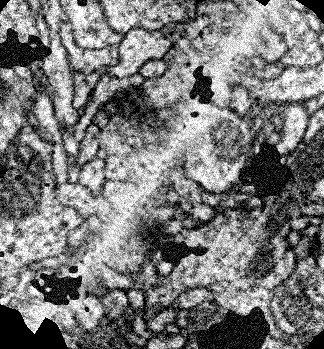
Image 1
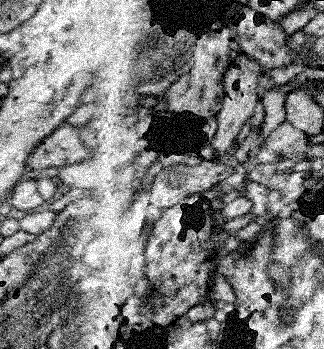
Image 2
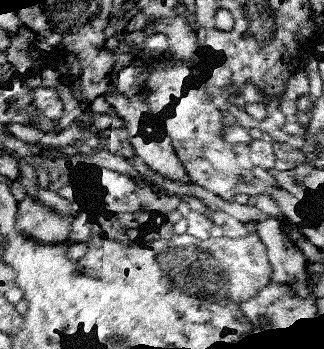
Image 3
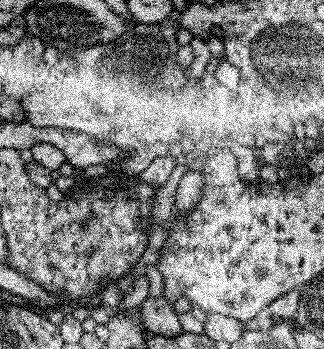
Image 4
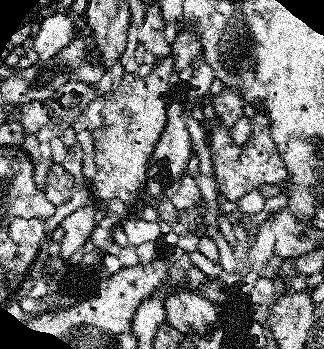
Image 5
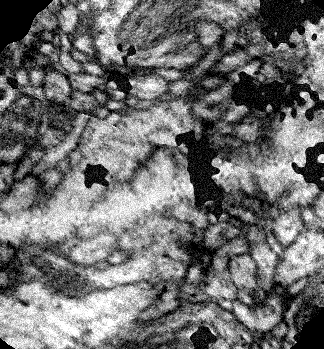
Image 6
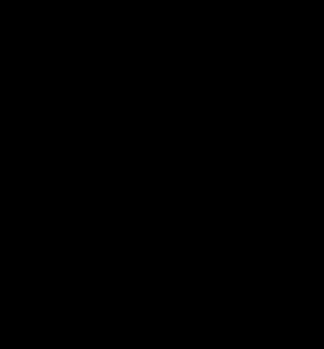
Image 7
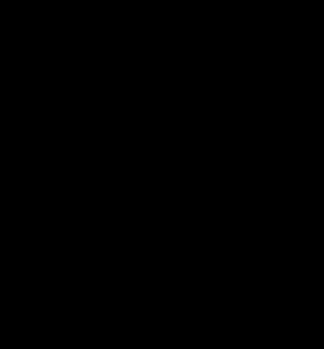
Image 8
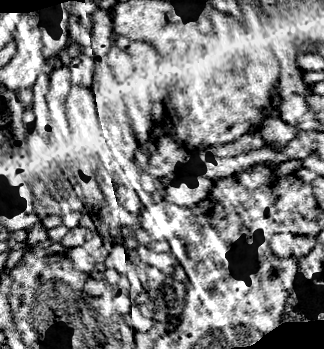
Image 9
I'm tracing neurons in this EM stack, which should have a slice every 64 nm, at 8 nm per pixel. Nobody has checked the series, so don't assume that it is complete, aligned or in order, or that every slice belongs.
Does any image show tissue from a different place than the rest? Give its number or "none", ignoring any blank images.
1

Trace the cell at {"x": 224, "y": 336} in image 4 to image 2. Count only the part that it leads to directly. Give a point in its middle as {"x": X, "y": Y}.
{"x": 24, "y": 197}

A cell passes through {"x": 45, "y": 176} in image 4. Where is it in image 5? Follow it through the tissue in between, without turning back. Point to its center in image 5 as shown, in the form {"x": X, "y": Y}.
{"x": 229, "y": 106}

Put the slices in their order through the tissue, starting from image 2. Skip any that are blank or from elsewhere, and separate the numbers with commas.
2, 3, 5, 6, 9, 4

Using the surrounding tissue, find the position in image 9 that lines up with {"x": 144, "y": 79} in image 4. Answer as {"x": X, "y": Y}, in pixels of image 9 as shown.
{"x": 72, "y": 175}

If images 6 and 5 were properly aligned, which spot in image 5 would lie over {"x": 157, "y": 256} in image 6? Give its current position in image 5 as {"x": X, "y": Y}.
{"x": 254, "y": 155}

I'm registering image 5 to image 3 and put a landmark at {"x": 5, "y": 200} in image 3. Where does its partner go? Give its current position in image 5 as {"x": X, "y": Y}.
{"x": 287, "y": 270}

